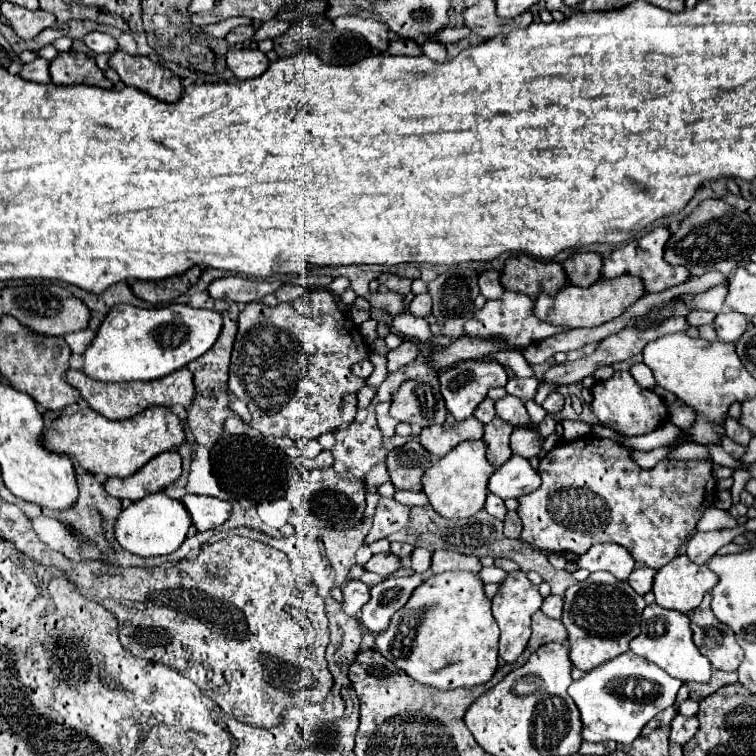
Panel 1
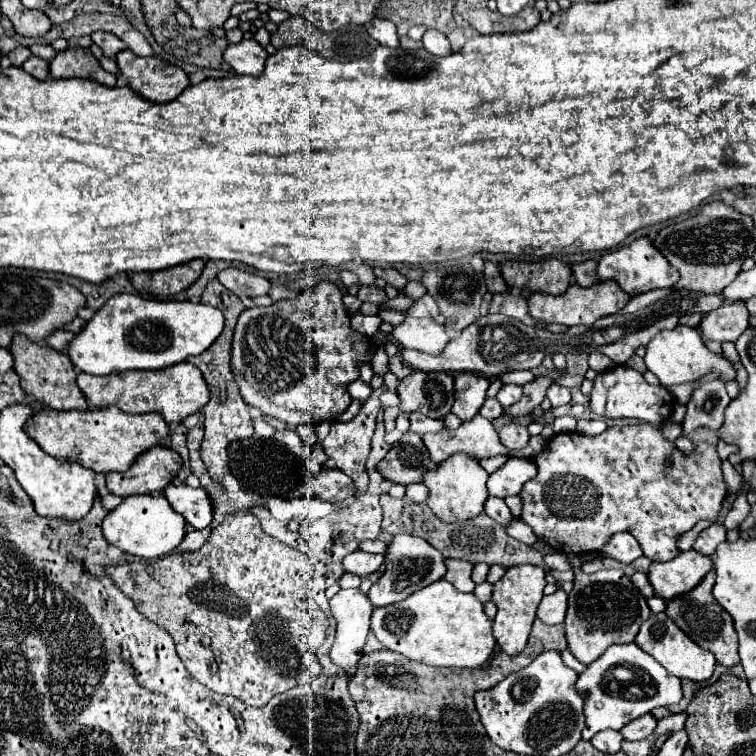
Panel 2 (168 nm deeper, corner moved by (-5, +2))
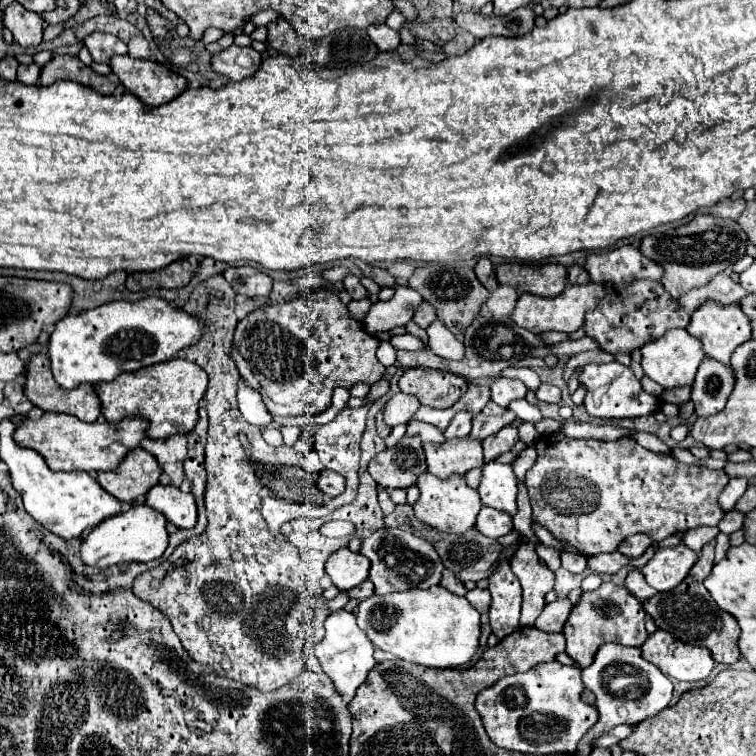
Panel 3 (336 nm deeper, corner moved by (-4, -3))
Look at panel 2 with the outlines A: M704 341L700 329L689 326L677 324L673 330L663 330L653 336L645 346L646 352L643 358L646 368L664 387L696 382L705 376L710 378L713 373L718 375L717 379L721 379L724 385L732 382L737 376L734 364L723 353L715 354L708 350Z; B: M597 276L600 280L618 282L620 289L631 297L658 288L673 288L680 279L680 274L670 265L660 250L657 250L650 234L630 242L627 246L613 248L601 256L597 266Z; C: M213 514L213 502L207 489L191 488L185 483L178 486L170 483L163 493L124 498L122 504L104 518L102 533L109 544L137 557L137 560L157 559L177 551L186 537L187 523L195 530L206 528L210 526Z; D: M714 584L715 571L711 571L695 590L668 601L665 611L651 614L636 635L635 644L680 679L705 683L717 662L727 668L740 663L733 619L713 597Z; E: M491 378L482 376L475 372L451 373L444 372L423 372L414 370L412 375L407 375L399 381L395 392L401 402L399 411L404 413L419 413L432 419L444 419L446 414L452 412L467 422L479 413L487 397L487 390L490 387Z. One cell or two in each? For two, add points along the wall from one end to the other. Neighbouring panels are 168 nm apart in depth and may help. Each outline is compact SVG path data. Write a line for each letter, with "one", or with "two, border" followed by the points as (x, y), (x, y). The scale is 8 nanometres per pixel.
A: one
B: one
C: two, border (163, 492), (165, 499), (183, 517), (186, 523)
D: two, border (664, 611), (697, 645), (707, 649), (717, 661)
E: two, border (454, 375), (454, 400), (450, 408), (451, 411)

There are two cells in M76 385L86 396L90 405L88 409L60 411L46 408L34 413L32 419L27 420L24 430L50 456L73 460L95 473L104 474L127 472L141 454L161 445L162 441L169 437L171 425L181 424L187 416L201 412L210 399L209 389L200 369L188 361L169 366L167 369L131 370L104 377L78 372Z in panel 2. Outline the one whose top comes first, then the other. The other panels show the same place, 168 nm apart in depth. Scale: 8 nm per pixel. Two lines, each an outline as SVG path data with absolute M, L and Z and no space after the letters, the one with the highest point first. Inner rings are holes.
M188 361L169 366L167 369L131 370L104 377L78 372L76 385L91 407L107 408L114 405L125 414L156 412L162 414L169 426L181 424L187 416L201 412L210 399L209 389L200 369Z
M114 405L107 408L89 406L85 410L67 411L46 408L34 413L24 426L26 434L50 456L73 460L95 473L104 474L127 472L141 454L161 445L169 437L170 429L162 414L125 414Z

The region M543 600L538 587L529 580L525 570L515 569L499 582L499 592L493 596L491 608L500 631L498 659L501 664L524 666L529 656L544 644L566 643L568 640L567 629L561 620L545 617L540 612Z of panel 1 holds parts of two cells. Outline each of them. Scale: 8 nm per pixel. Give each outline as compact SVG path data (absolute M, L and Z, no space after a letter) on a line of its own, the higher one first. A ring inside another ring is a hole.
M515 569L507 573L504 580L499 582L499 592L493 596L491 608L500 631L498 659L501 664L516 665L516 660L527 647L532 633L532 614L541 609L543 600L538 587L529 580L525 570Z
M540 610L534 612L531 618L531 636L527 647L523 650L519 659L516 660L516 667L524 666L529 656L547 643L566 643L568 640L567 629L561 620L545 617Z

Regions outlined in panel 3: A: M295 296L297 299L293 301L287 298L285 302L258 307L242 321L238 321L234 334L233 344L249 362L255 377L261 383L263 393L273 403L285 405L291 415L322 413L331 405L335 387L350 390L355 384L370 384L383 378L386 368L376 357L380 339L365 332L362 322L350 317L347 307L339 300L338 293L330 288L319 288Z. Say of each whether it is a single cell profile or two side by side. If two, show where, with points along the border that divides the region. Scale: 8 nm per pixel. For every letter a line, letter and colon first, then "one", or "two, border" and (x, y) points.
A: one

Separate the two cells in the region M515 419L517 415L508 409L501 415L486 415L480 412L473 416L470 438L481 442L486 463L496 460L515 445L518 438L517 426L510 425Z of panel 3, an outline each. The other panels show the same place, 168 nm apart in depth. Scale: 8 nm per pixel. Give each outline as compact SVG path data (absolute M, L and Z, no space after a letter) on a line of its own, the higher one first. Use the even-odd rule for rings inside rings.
M508 409L501 415L486 415L480 412L473 416L470 438L482 442L490 435L495 435L503 427L514 423L515 419L517 419L517 415Z
M507 425L496 432L495 435L490 435L487 439L481 442L484 461L490 463L496 460L501 454L510 451L515 445L518 438L516 425Z

